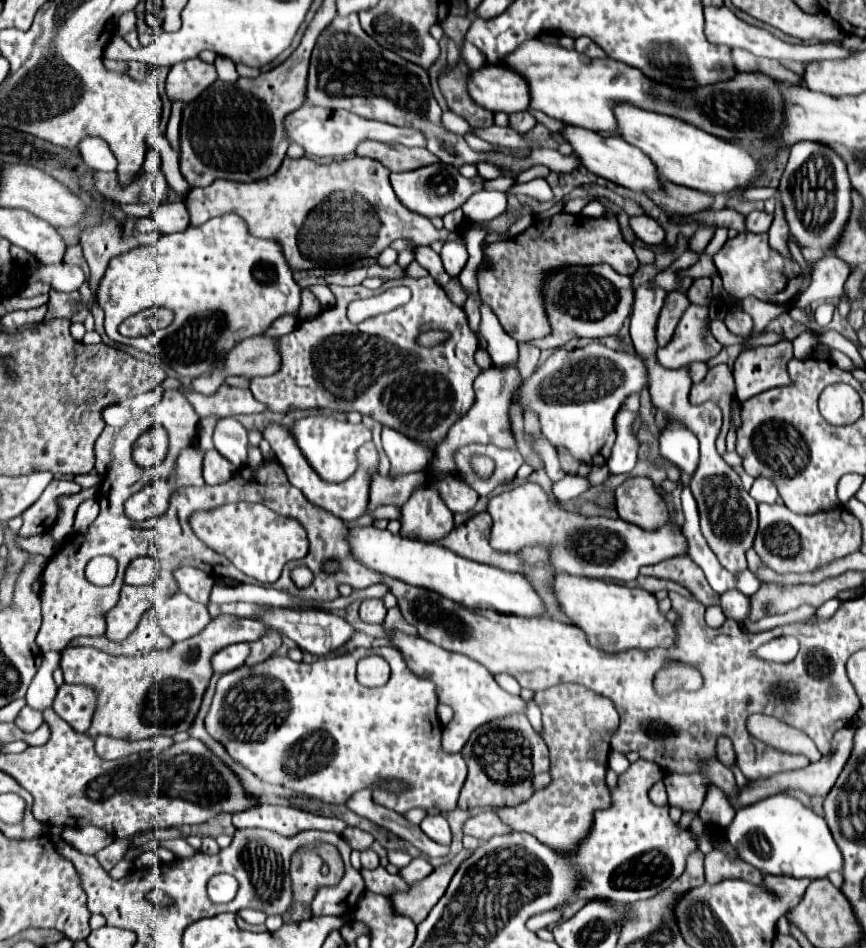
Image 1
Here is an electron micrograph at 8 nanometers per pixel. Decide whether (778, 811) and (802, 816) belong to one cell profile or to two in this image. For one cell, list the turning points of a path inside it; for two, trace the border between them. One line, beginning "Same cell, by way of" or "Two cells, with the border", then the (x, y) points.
Same cell, by way of (790, 811)

